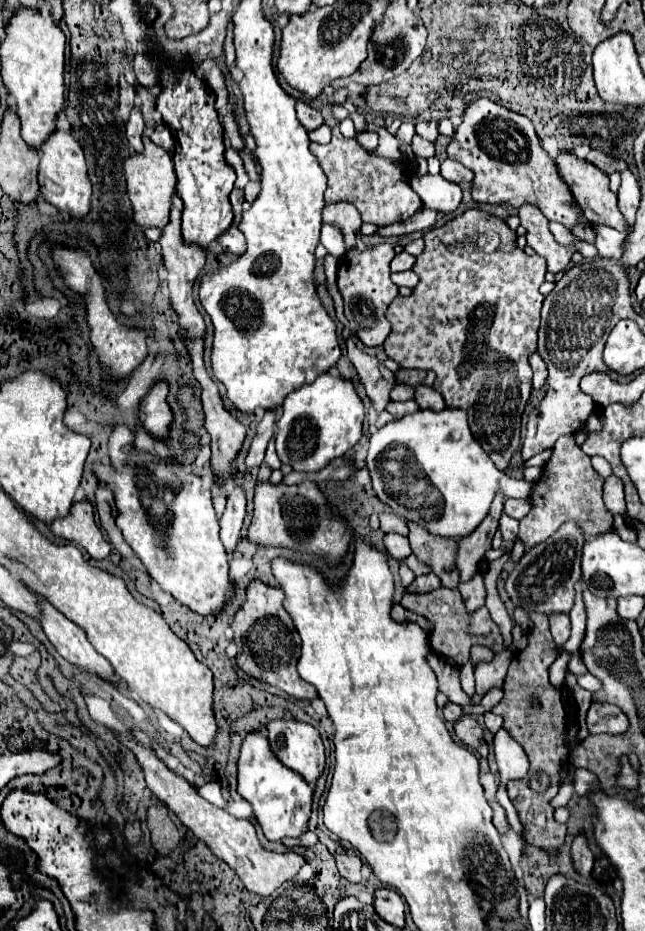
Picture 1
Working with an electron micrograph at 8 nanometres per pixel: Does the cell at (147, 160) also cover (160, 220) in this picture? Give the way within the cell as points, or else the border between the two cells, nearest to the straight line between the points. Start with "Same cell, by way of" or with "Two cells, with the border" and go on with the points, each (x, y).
Same cell, by way of (152, 190)

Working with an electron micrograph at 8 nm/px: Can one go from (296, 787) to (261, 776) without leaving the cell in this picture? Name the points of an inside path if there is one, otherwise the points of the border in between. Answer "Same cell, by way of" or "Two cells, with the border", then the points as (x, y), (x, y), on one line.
Same cell, by way of (291, 782), (261, 772)

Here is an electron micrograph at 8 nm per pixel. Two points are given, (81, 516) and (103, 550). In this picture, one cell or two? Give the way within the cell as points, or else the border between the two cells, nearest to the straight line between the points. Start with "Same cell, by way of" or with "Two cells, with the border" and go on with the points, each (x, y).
Same cell, by way of (93, 543)

